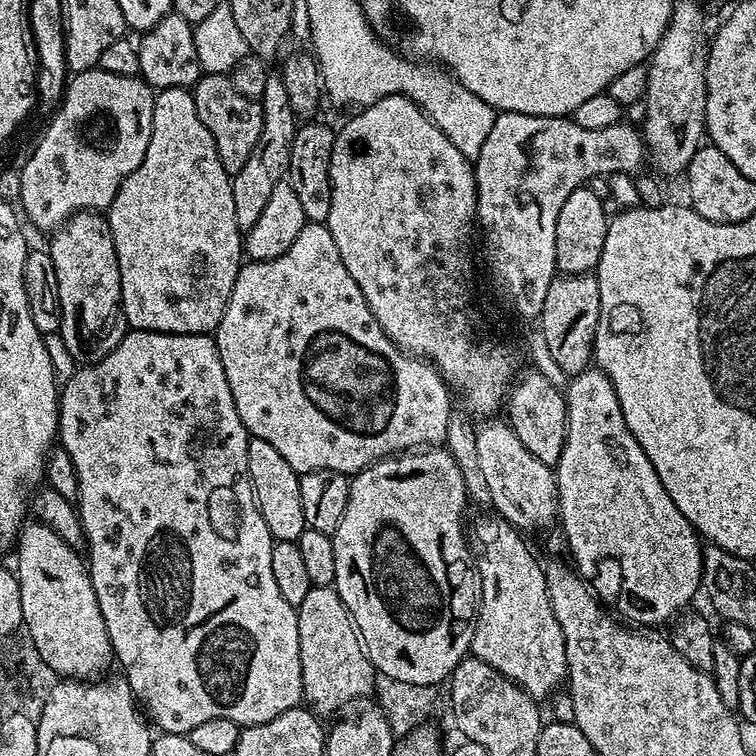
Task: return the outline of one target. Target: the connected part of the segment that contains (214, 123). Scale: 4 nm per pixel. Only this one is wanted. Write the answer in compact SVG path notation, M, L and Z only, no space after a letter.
M209 72L201 75L200 80L191 89L194 98L194 106L198 106L198 118L202 118L202 126L210 130L210 138L214 138L214 146L218 150L218 158L228 175L234 177L242 166L246 166L246 161L250 159L250 154L254 151L254 146L258 146L258 134L262 134L262 110L259 99L247 96L238 85L232 81L233 77L219 72Z

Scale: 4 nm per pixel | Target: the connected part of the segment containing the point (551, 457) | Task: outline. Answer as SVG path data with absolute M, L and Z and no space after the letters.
M535 370L527 371L519 373L506 397L506 420L512 425L514 434L518 434L518 442L522 442L522 446L526 446L526 450L530 450L530 454L534 454L538 462L555 466L560 460L562 446L566 442L568 404L561 389L549 383Z

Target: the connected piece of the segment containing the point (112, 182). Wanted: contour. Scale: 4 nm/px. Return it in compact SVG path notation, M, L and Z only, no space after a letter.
M98 66L85 72L75 73L75 75L69 79L68 87L64 89L64 98L61 100L59 108L56 109L54 115L49 119L53 120L49 122L48 129L44 132L44 137L37 142L36 149L32 152L32 157L19 169L21 174L21 194L18 199L18 204L22 212L22 207L24 207L24 212L28 215L29 222L32 223L34 227L51 233L53 230L59 228L61 224L65 224L71 216L75 216L78 212L107 210L114 202L114 198L118 194L122 182L126 182L126 178L130 174L134 174L134 170L138 170L138 166L142 166L142 158L146 158L146 146L150 146L150 130L154 126L155 101L156 92L140 76L110 74Z

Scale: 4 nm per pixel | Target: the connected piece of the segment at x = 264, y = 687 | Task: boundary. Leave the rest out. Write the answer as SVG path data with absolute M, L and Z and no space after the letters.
M139 330L125 331L122 342L114 346L106 358L99 360L97 364L85 364L77 367L76 373L66 381L63 381L60 393L60 427L58 429L59 447L70 454L70 462L74 462L74 470L78 478L78 494L75 503L80 513L80 525L84 531L84 544L86 551L86 563L88 573L94 586L94 594L98 598L98 610L102 610L102 618L106 622L106 634L110 634L112 643L112 654L115 663L120 663L122 675L127 680L132 695L136 697L139 707L146 713L147 719L151 721L161 733L173 732L179 736L194 730L194 726L206 722L209 718L230 718L230 722L241 726L249 724L261 724L278 718L286 710L297 707L301 703L304 691L302 690L302 662L298 650L298 618L296 608L286 598L282 598L278 586L274 583L274 573L270 570L270 554L272 553L273 539L270 530L266 530L266 522L262 522L262 514L256 505L256 496L252 492L252 483L248 481L248 463L246 462L246 450L248 449L249 434L242 418L238 418L238 410L234 406L234 398L230 394L230 382L226 382L226 370L222 370L222 358L218 358L216 341L211 335L201 334L198 336L179 336L173 332L141 332Z

